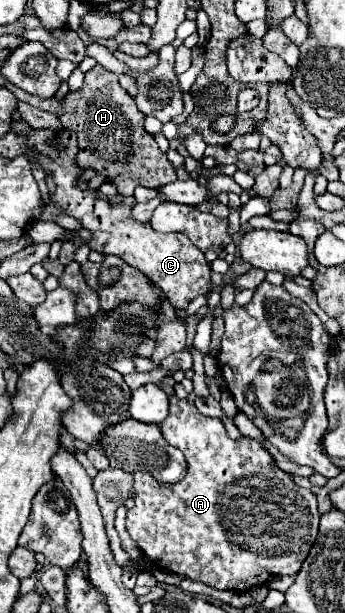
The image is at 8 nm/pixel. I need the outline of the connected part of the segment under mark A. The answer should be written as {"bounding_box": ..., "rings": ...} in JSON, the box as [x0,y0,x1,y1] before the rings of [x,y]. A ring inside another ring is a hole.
{"bounding_box":[126,396,320,592],"rings":[[[170,396],[170,414],[168,418],[160,424],[160,430],[166,438],[166,442],[170,442],[172,446],[180,448],[182,454],[186,456],[186,464],[188,464],[188,474],[176,482],[176,484],[162,484],[158,482],[150,472],[136,472],[134,474],[134,498],[136,498],[136,504],[134,508],[128,510],[128,516],[126,516],[126,528],[128,528],[128,534],[130,538],[142,548],[142,552],[158,562],[164,570],[170,570],[174,574],[180,574],[180,576],[186,576],[190,580],[198,580],[198,582],[204,582],[208,586],[214,586],[218,590],[232,590],[232,592],[246,592],[254,586],[262,586],[266,584],[268,578],[272,576],[296,576],[302,562],[306,560],[306,554],[310,552],[310,546],[314,544],[316,536],[318,536],[318,522],[320,522],[320,512],[318,512],[318,502],[316,502],[316,496],[306,490],[306,488],[300,488],[298,484],[294,484],[294,480],[290,478],[290,474],[282,472],[274,458],[252,438],[246,438],[242,436],[240,440],[230,440],[228,434],[226,434],[226,428],[224,424],[218,420],[218,418],[210,418],[210,416],[204,416],[198,412],[198,408],[194,404],[188,404],[186,400],[180,400],[176,396]]]}

